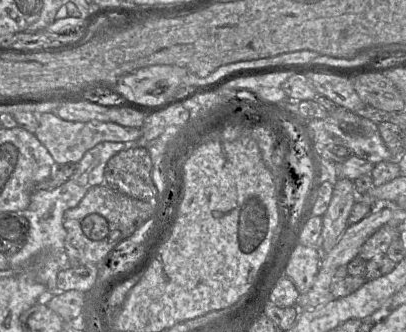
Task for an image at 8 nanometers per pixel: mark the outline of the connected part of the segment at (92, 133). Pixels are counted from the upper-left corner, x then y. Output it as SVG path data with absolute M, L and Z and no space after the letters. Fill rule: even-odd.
M50 112L35 113L35 117L39 123L35 136L58 165L79 162L88 150L101 142L136 142L142 135L139 127L127 127L115 122L65 121Z

